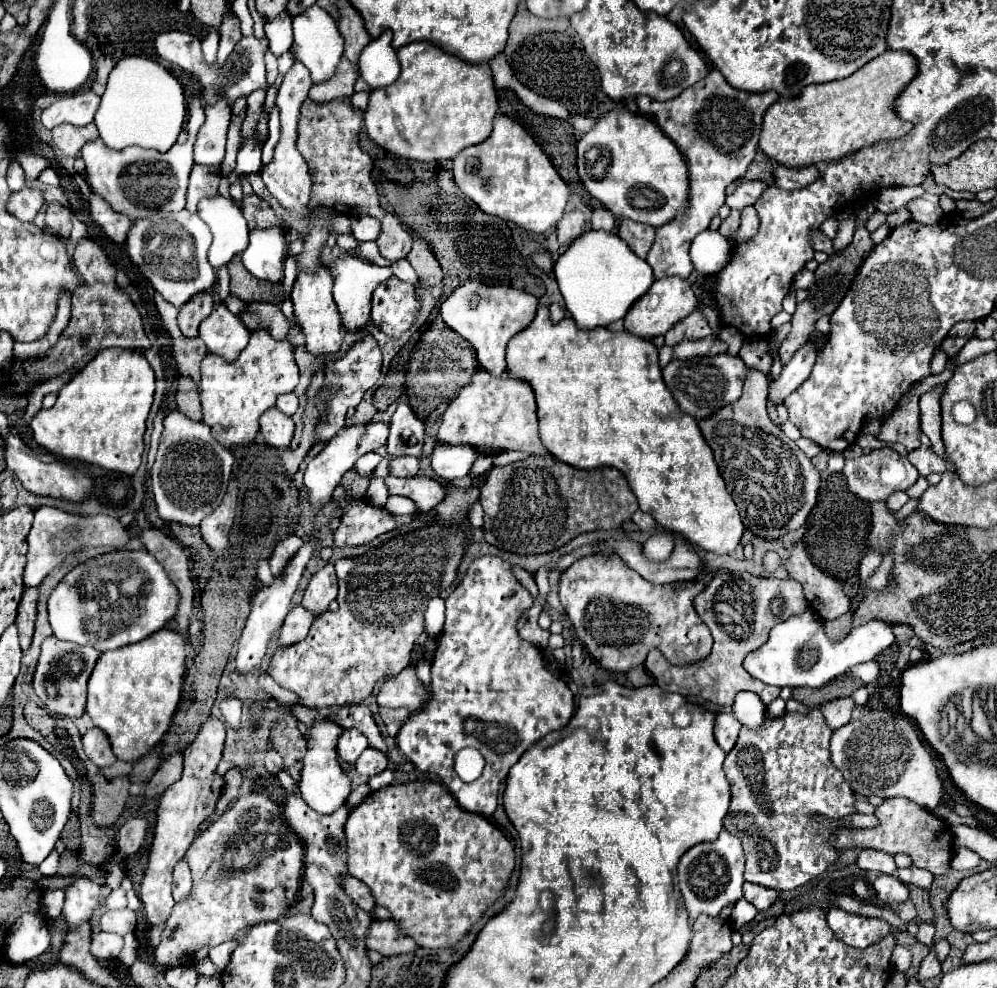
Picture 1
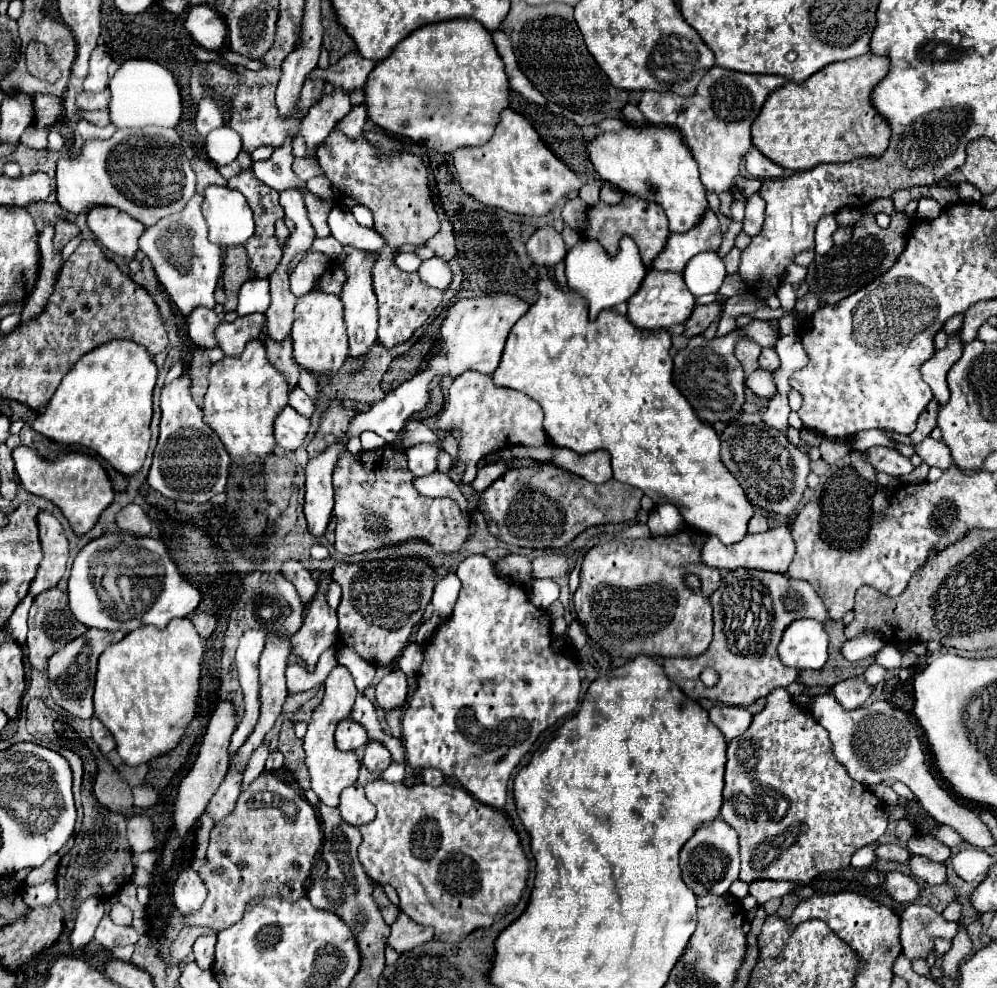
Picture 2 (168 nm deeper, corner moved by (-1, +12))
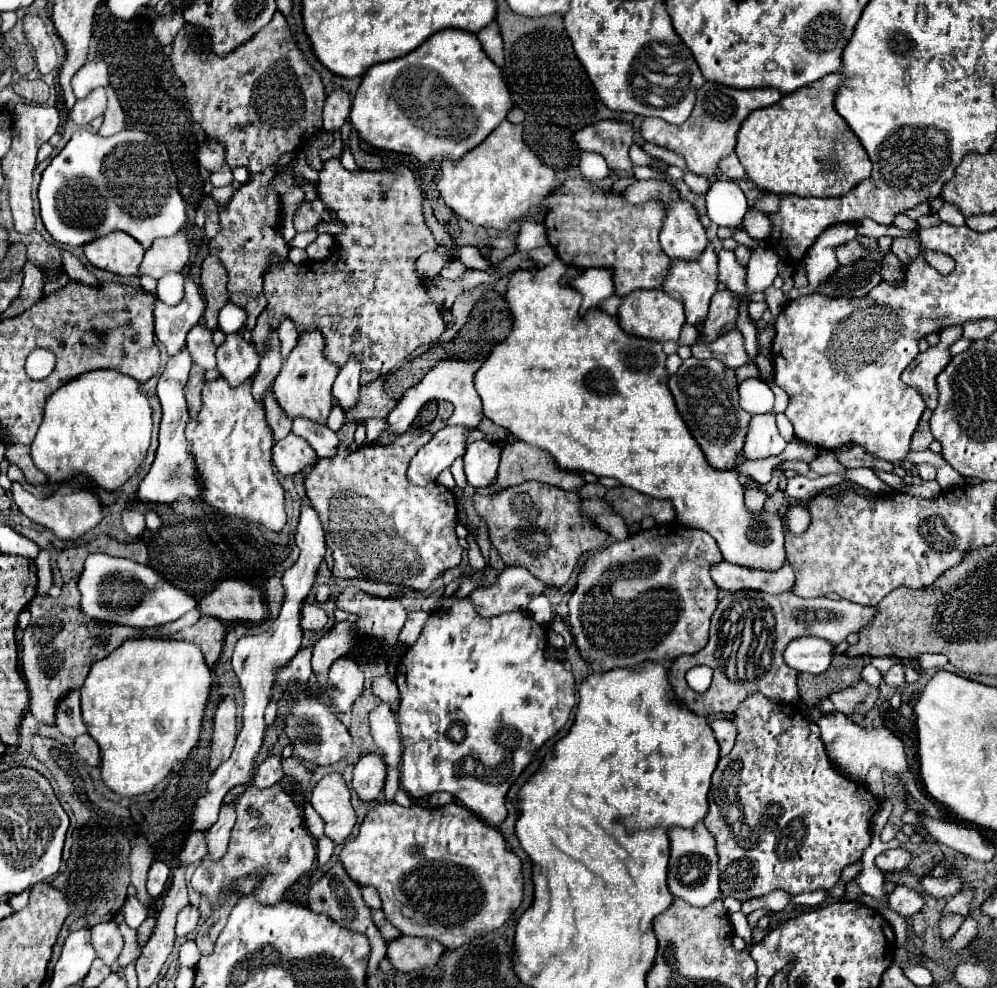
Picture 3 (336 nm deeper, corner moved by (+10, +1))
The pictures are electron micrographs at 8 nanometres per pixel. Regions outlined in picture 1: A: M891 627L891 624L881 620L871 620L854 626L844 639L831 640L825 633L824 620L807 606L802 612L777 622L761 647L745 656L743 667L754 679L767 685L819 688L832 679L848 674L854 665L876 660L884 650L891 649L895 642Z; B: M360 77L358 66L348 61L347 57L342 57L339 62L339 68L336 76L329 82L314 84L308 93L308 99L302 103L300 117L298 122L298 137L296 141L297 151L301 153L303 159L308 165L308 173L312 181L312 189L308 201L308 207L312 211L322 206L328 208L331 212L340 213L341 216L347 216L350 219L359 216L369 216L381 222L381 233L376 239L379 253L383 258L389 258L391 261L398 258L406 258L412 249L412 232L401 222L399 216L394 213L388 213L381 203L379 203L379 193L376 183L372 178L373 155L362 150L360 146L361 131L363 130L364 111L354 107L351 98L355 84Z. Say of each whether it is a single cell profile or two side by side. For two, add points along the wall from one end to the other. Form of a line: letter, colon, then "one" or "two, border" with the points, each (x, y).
A: one
B: two, border (350, 98), (343, 96), (327, 101), (308, 99)

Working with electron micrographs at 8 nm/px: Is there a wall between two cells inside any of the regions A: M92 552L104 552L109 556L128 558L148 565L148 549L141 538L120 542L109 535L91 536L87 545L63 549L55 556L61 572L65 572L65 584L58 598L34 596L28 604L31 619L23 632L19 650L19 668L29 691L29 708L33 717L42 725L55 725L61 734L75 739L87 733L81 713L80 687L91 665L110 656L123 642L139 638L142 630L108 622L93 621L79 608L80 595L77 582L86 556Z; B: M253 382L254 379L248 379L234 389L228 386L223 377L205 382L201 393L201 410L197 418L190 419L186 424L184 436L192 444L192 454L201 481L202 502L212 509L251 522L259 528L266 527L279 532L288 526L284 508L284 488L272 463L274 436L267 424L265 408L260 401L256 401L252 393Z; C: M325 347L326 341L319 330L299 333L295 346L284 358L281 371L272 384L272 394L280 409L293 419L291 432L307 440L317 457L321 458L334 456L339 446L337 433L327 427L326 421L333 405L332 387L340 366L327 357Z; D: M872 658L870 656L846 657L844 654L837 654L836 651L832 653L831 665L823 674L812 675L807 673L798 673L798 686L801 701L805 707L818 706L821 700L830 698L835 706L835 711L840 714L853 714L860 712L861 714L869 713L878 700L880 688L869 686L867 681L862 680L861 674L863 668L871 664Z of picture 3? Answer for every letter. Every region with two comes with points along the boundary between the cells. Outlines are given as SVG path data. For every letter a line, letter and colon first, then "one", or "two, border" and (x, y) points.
A: two, border (79, 687), (75, 686), (69, 690), (55, 704), (55, 724)
B: one
C: two, border (293, 419), (298, 416), (304, 416), (309, 420), (325, 424)
D: two, border (861, 680), (848, 687), (831, 692), (827, 696)

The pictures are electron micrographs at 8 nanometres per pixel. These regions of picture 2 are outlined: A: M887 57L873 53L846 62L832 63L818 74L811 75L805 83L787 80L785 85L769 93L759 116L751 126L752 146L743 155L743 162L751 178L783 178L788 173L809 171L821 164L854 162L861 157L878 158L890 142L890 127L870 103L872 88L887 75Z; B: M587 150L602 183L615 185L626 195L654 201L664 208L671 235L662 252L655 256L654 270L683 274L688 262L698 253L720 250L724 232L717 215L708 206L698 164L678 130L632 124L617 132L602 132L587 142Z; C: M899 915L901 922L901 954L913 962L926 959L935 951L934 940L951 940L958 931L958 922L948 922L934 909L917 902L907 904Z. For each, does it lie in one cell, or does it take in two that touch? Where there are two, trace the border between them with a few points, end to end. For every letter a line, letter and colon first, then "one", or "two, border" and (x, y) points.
A: two, border (753, 146), (771, 160), (788, 172)
B: two, border (709, 208), (697, 224), (688, 231), (671, 234)
C: one

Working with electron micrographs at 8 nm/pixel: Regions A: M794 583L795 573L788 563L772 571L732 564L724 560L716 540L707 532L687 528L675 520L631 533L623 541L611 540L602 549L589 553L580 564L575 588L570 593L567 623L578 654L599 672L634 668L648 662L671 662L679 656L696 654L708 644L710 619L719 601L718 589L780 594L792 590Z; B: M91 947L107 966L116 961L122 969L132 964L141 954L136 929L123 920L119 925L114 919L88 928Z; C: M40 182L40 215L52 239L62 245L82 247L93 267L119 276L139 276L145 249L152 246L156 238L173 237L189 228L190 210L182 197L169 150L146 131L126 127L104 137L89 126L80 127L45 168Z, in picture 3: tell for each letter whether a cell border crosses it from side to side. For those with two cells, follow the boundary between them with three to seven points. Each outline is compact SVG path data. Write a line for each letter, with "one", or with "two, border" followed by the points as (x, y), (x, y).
A: two, border (723, 560), (715, 562), (709, 568), (709, 575), (718, 588)
B: two, border (118, 925), (123, 944), (117, 960)
C: two, border (81, 246), (87, 241), (118, 229), (131, 235), (144, 249)

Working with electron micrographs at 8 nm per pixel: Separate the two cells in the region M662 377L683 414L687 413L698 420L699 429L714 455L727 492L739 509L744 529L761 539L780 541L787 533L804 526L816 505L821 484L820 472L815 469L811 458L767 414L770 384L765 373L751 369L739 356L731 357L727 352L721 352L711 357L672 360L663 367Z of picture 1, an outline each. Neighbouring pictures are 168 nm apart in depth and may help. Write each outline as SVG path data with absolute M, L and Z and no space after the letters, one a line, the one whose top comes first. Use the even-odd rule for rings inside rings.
M721 352L711 357L672 360L663 367L662 377L683 414L687 413L695 420L700 420L718 411L721 406L739 400L749 371L752 371L751 367L741 357L731 357L727 352Z
M752 369L745 378L740 399L725 404L713 414L698 420L698 426L714 455L714 462L725 481L727 492L739 509L744 529L761 539L780 541L784 535L798 530L807 522L810 511L816 505L821 479L811 458L767 414L769 387L765 373Z

